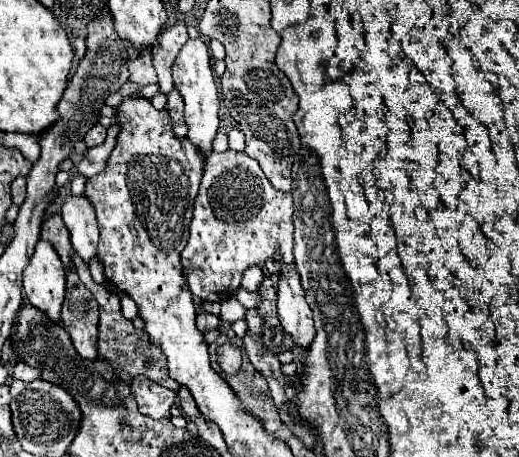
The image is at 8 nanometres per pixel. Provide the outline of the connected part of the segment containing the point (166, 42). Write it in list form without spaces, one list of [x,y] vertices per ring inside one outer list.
[[[177,21],[173,27],[165,29],[159,37],[159,43],[151,49],[151,55],[153,55],[153,65],[157,69],[157,75],[159,75],[159,91],[169,95],[171,89],[173,89],[173,83],[171,83],[171,67],[173,67],[173,61],[181,49],[181,45],[189,39],[187,35],[187,27],[185,27],[185,21]]]

